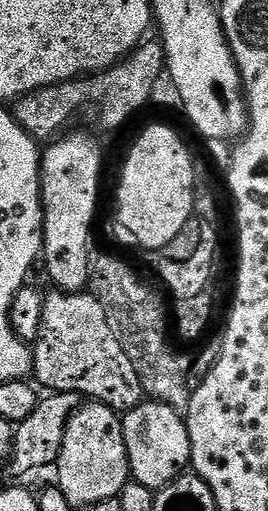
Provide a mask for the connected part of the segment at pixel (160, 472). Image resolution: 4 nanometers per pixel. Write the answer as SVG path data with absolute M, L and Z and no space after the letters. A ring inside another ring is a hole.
M143 401L125 412L121 421L133 482L157 493L191 466L190 434L185 418L175 408L157 401Z

